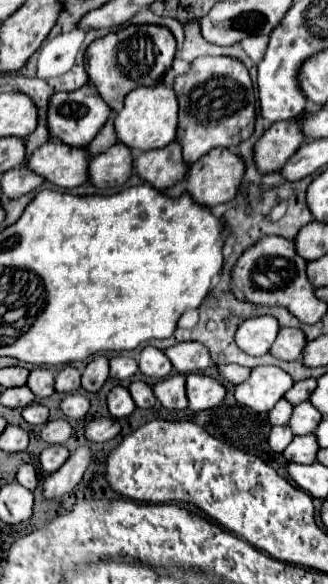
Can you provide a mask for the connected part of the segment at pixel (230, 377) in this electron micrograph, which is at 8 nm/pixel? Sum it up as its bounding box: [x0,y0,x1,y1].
[219,365,251,385]

